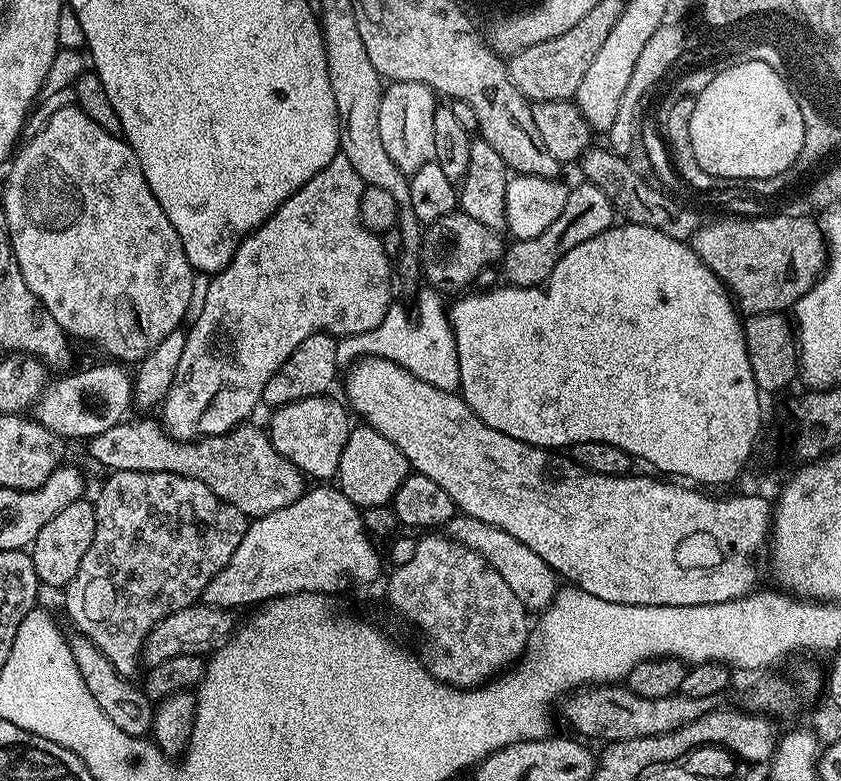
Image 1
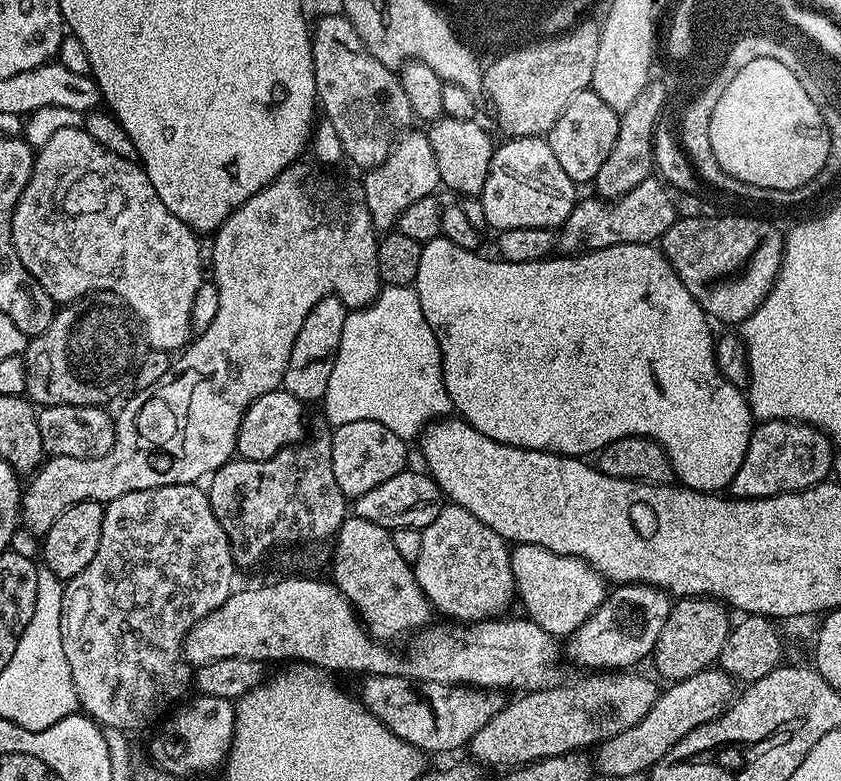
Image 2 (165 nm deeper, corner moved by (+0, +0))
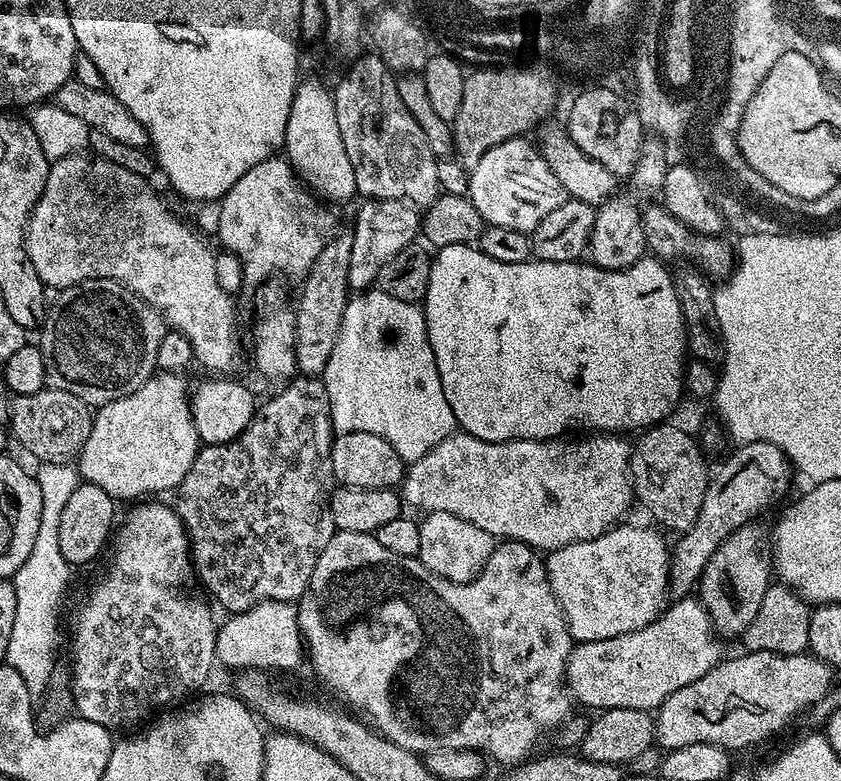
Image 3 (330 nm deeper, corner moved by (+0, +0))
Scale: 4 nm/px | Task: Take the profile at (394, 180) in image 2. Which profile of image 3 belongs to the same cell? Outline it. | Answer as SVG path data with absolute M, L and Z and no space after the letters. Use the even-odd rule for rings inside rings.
M365 199L364 205L356 212L356 225L350 228L354 238L354 246L350 254L350 270L348 271L348 286L352 290L368 290L375 285L378 270L398 254L406 245L413 243L420 232L421 213L406 200L370 200Z

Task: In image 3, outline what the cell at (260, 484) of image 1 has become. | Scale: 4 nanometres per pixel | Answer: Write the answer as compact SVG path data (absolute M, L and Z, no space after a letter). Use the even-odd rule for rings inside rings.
M45 387L34 394L12 396L9 401L8 428L11 437L39 463L67 464L84 449L92 429L93 411L69 391Z

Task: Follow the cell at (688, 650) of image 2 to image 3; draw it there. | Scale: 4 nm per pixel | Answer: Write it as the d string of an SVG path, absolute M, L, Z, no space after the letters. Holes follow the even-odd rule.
M749 522L735 528L720 543L718 550L710 554L710 562L706 562L704 572L700 575L698 599L712 618L712 627L721 637L743 637L746 626L754 622L758 610L762 606L762 598L766 598L766 590L774 576L770 563L770 544L766 532L756 522Z

